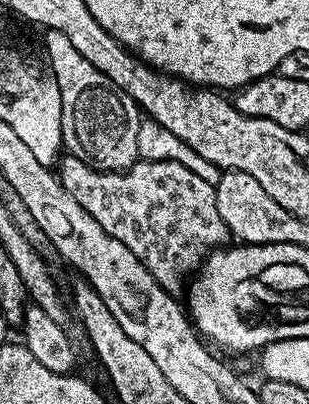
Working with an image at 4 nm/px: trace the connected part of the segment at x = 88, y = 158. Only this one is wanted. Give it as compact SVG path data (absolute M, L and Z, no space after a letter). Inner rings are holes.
M47 31L47 59L49 70L61 89L61 133L63 147L76 155L85 165L99 171L127 171L140 162L138 129L141 109L101 69L93 69L65 33Z

